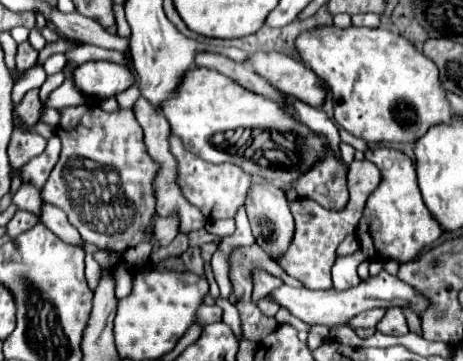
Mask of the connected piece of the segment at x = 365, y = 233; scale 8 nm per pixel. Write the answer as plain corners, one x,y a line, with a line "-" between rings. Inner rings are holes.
394,149
394,155
390,155
390,167
384,167
382,175
384,181
368,197
364,215
356,229
356,235
360,239
360,251
348,257
338,257
332,267
332,281
334,281
334,289
338,291
346,291
360,283
360,277
356,275
356,267
364,259
398,259
400,263
406,263
418,257
426,245
432,245
442,235
440,223
432,217
432,213
422,201
416,183
414,161
400,149

